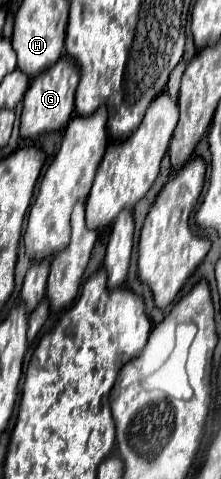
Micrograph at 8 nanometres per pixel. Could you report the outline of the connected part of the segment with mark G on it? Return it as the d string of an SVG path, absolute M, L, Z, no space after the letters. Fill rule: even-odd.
M63 55L55 65L37 75L23 97L23 113L19 125L21 137L37 137L41 133L59 131L61 127L65 127L73 113L77 83L79 83L79 67L75 67L75 63L67 55Z

